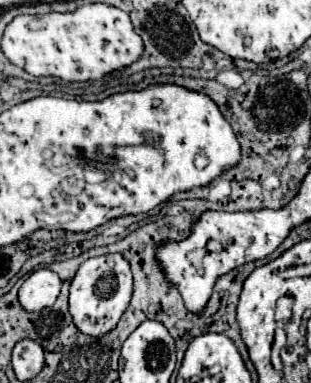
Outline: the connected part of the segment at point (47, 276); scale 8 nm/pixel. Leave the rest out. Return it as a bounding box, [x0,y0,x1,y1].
[18,269,60,311]

